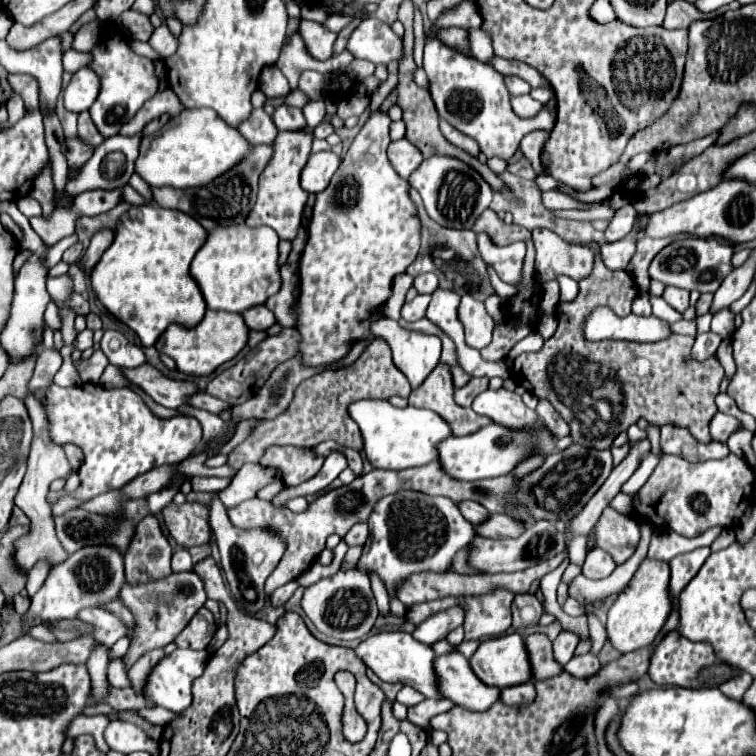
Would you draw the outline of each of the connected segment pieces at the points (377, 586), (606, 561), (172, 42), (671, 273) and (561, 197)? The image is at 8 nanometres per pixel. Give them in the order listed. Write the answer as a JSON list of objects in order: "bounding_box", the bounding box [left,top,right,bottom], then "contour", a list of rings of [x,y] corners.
[{"bounding_box":[370,575,390,617],"contour":[[[370,575],[370,579],[372,579],[372,591],[374,591],[374,597],[376,597],[376,601],[378,601],[378,611],[380,611],[380,615],[382,617],[386,617],[388,613],[390,613],[390,605],[388,605],[388,593],[386,593],[386,587],[384,587],[384,583],[376,577],[376,575]]]},{"bounding_box":[582,549,616,579],"contour":[[[592,549],[586,555],[586,561],[582,565],[582,575],[586,575],[588,579],[604,579],[614,569],[616,569],[616,563],[614,563],[614,559],[606,551]]]},{"bounding_box":[150,25,178,59],"contour":[[[160,25],[158,29],[154,29],[152,37],[150,37],[150,47],[162,57],[162,59],[168,59],[174,51],[176,51],[176,45],[178,45],[178,39],[168,31],[166,25]]]},{"bounding_box":[650,239,734,293],"contour":[[[686,239],[676,241],[668,247],[664,247],[656,259],[650,265],[650,277],[662,281],[664,285],[682,287],[688,291],[700,291],[700,293],[714,293],[722,279],[734,271],[732,265],[734,249],[730,245],[718,243],[718,241],[706,241],[706,239]]]},{"bounding_box":[542,191,588,209],"contour":[[[542,191],[542,203],[548,209],[588,209],[588,205],[580,207],[574,199],[570,199],[564,193],[558,193],[558,191]]]}]

